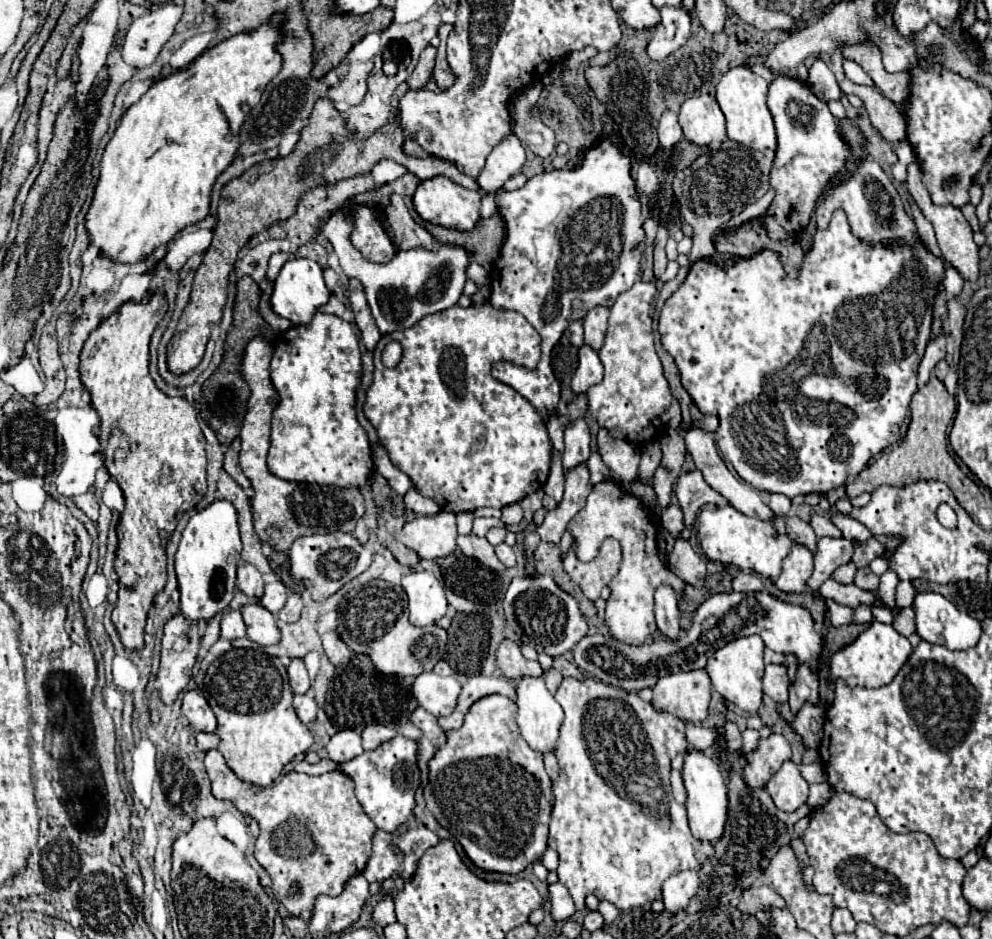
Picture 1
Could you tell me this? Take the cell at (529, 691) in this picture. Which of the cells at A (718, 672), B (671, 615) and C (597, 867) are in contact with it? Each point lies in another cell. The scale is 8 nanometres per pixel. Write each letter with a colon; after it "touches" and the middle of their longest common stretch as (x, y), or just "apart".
A: apart
B: apart
C: touches (562, 721)

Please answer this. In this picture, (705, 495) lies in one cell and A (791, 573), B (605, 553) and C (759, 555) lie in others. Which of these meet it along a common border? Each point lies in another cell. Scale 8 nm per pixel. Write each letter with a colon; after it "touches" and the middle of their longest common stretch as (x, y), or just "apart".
A: apart
B: apart
C: touches (696, 517)

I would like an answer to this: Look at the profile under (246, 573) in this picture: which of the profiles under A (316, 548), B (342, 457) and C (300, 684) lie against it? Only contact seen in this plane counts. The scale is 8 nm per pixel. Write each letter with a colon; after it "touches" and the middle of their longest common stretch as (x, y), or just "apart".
A: apart
B: apart
C: apart

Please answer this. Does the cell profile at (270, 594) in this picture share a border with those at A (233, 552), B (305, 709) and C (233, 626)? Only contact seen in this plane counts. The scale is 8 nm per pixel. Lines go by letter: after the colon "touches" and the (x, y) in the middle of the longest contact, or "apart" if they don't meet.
A: apart
B: apart
C: apart

